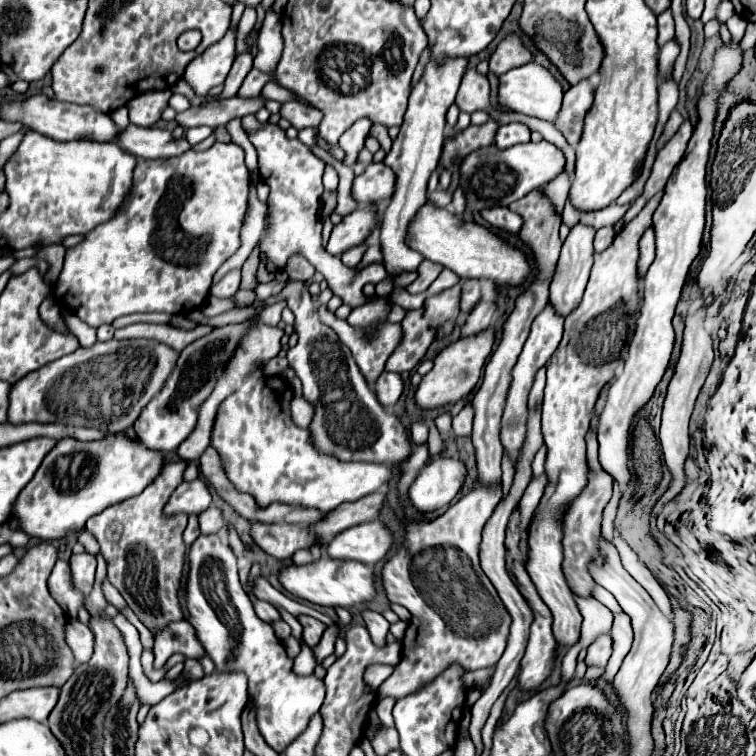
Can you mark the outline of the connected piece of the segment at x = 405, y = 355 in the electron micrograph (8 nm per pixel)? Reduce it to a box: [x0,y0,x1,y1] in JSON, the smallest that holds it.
[386,310,434,372]

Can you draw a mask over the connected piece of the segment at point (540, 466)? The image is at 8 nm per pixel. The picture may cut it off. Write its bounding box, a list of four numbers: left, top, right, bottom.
[532,446,546,478]

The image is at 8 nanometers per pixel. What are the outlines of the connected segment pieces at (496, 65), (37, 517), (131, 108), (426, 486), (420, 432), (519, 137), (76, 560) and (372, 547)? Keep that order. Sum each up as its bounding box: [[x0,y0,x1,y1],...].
[[490,34,534,74],[14,434,166,540],[126,90,172,128],[410,458,466,512],[412,420,428,444],[496,122,530,148],[70,552,96,596],[326,520,394,566]]

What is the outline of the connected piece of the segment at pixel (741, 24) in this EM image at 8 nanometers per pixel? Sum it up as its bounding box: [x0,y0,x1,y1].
[598,14,748,486]

